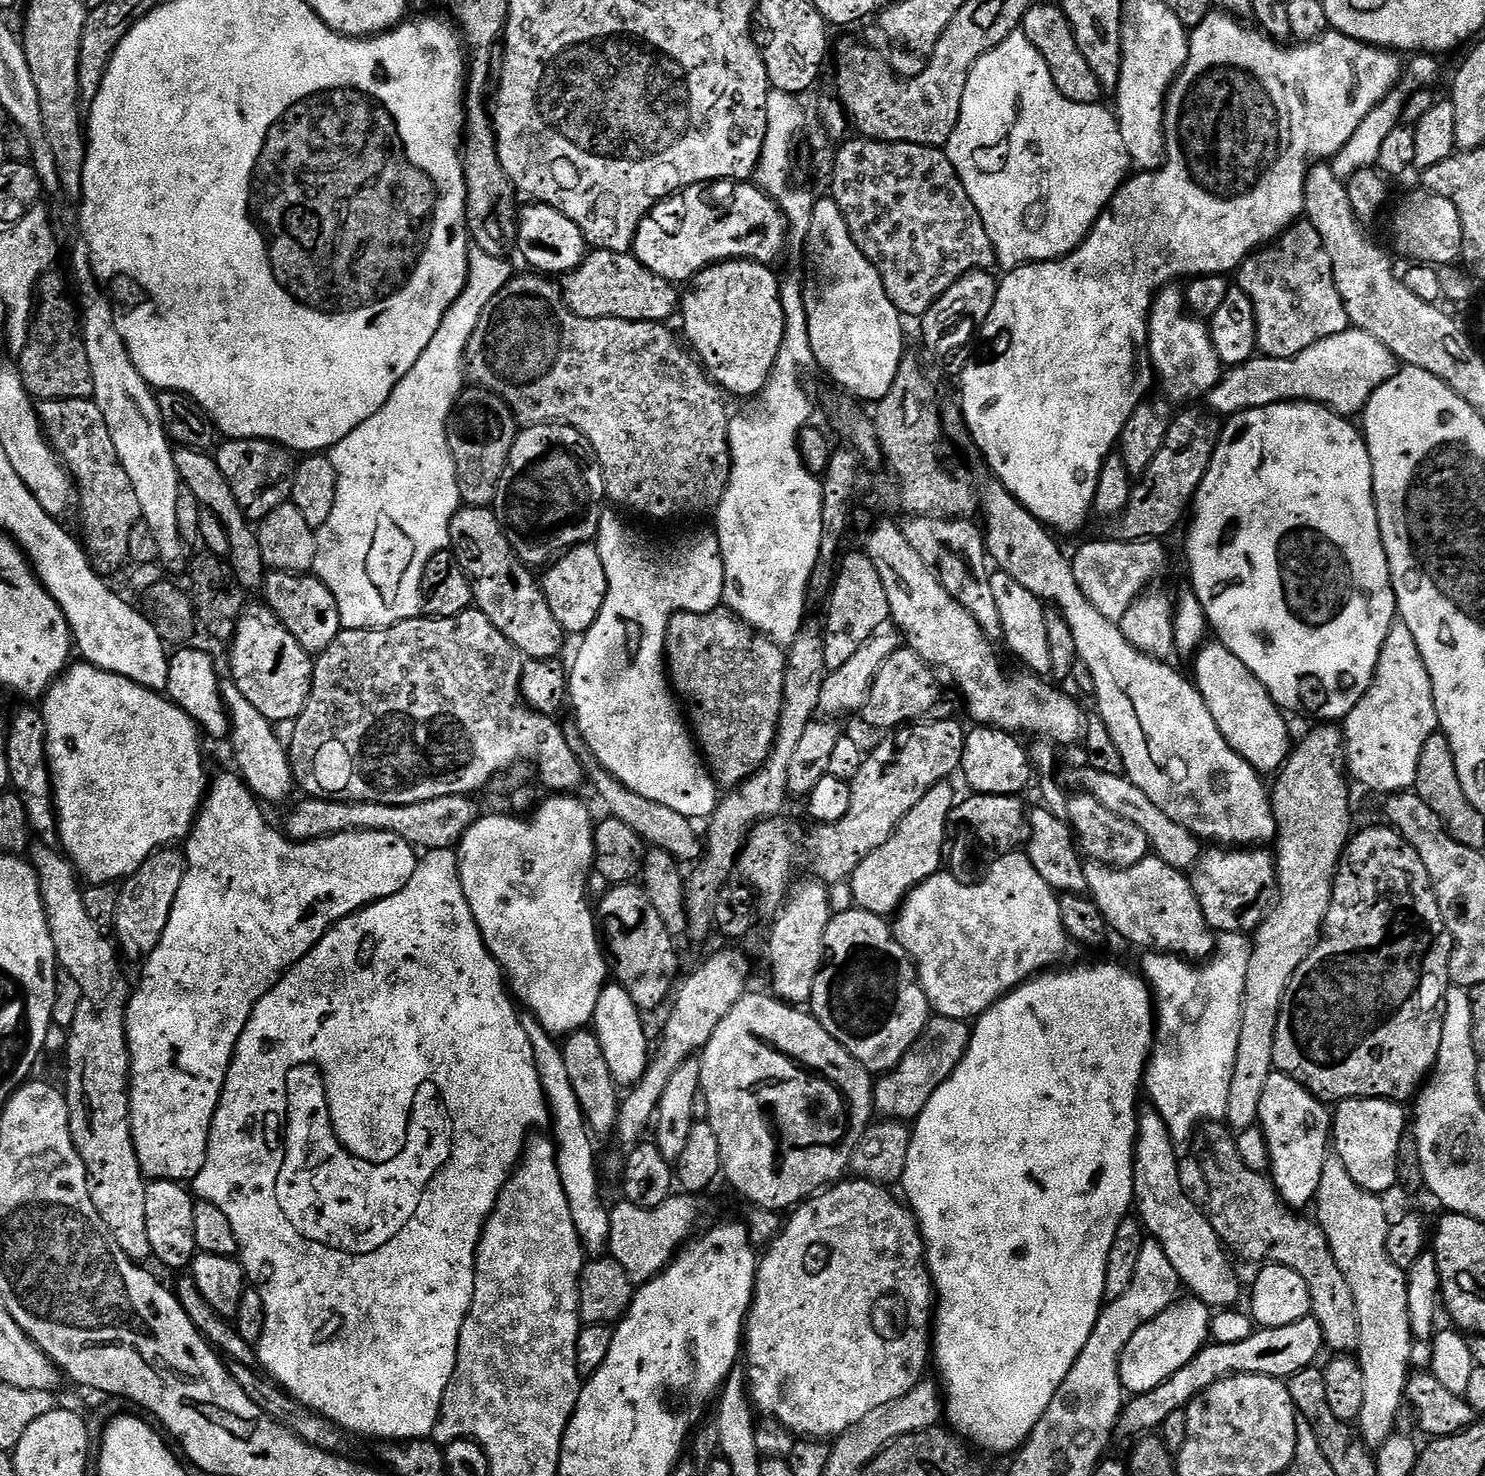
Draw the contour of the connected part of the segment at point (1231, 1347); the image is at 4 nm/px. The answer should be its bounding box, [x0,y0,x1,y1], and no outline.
[1119,1315,1325,1438]

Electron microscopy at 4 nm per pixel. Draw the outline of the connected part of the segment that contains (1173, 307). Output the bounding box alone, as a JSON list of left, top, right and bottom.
[1148,286,1222,405]

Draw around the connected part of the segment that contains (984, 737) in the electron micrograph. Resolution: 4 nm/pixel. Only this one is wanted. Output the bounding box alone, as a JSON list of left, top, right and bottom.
[959,726,1034,796]

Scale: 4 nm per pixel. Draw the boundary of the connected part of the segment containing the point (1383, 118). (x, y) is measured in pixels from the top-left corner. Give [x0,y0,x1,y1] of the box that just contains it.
[1330,54,1440,178]

